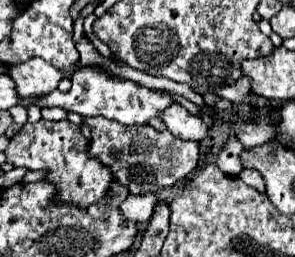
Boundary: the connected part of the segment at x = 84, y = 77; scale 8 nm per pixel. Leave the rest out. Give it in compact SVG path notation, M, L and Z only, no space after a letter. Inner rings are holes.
M86 66L86 68L78 68L72 74L72 88L70 92L60 92L54 90L52 94L44 96L44 98L34 98L34 100L20 100L22 106L30 106L30 104L38 104L38 106L58 106L64 110L72 110L80 116L96 116L96 112L100 112L100 116L108 118L108 120L116 120L122 126L144 126L148 124L150 118L160 116L166 106L174 104L174 98L170 92L164 90L152 90L146 86L140 86L132 80L120 80L120 78L112 78L106 70L96 68L96 66Z

